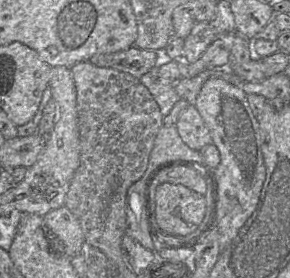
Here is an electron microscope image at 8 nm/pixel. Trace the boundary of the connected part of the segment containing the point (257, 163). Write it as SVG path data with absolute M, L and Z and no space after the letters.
M213 76L205 81L193 105L203 118L212 143L220 154L220 163L213 170L213 174L218 187L216 227L222 250L256 209L265 182L266 167L261 149L259 122L251 111L248 95L241 86L221 76Z

